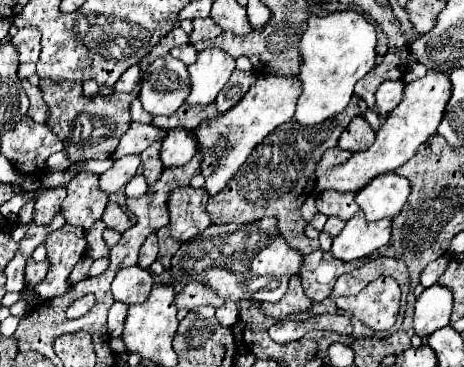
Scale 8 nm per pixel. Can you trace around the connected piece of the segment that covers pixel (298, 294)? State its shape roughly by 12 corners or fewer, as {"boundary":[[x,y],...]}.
{"boundary":[[300,276],[289,280],[277,303],[253,301],[269,317],[283,319],[309,311]]}

